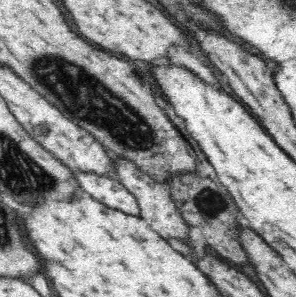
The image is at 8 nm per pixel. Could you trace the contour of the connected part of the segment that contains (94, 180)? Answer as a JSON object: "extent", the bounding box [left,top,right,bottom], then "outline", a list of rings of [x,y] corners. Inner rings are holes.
{"extent":[72,171,139,215],"outline":[[[72,171],[78,187],[86,194],[98,199],[112,209],[119,209],[130,215],[139,215],[139,203],[134,195],[115,177],[93,171]]]}

